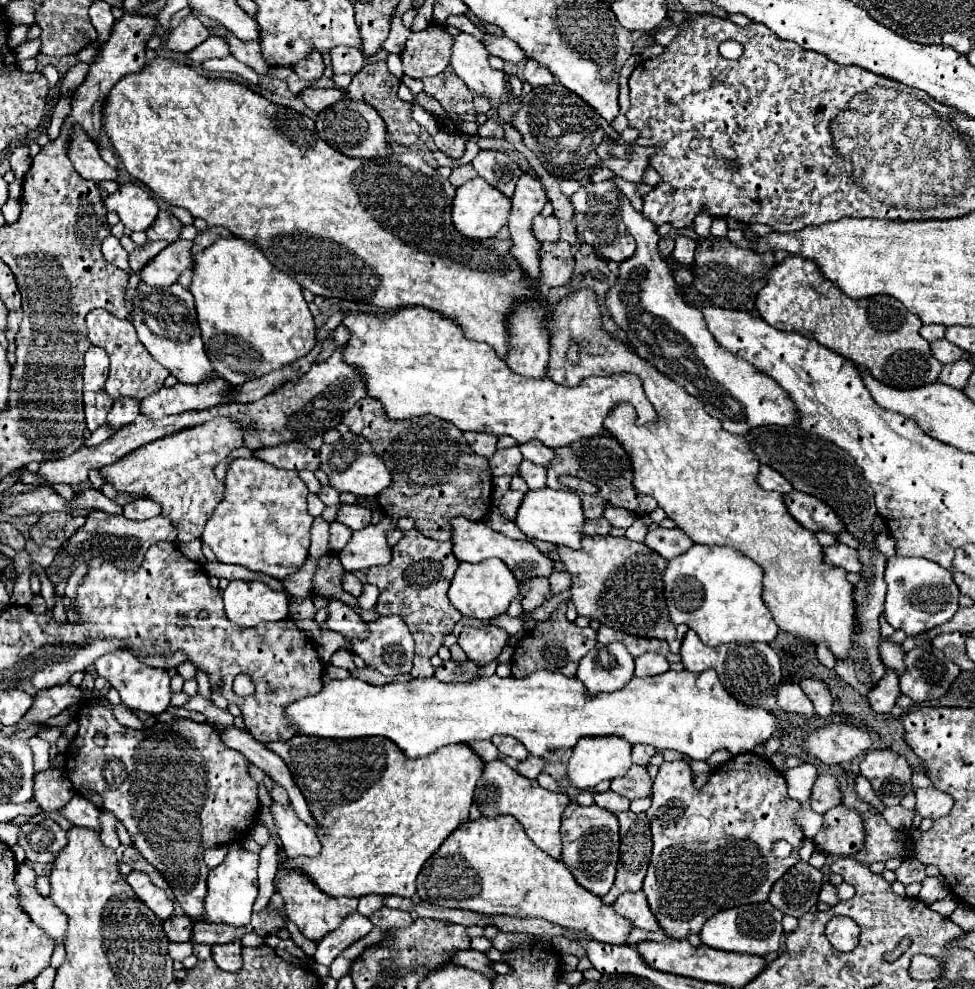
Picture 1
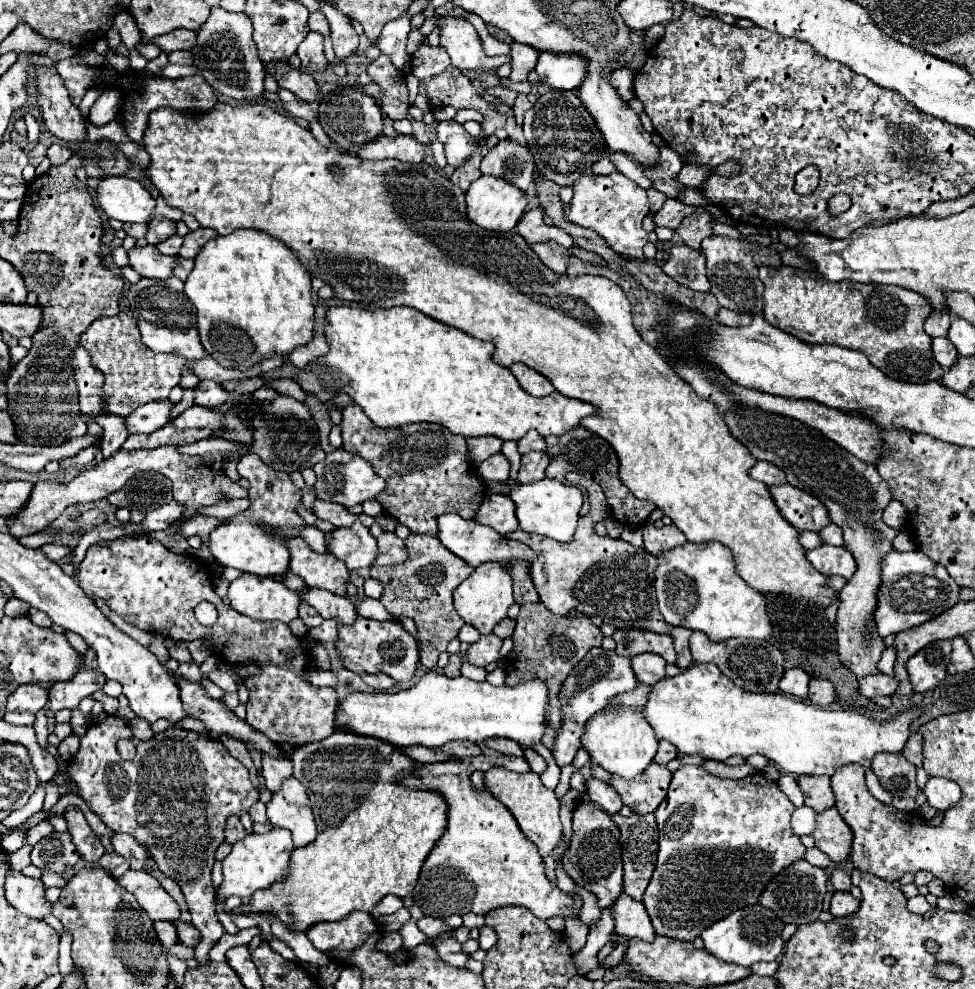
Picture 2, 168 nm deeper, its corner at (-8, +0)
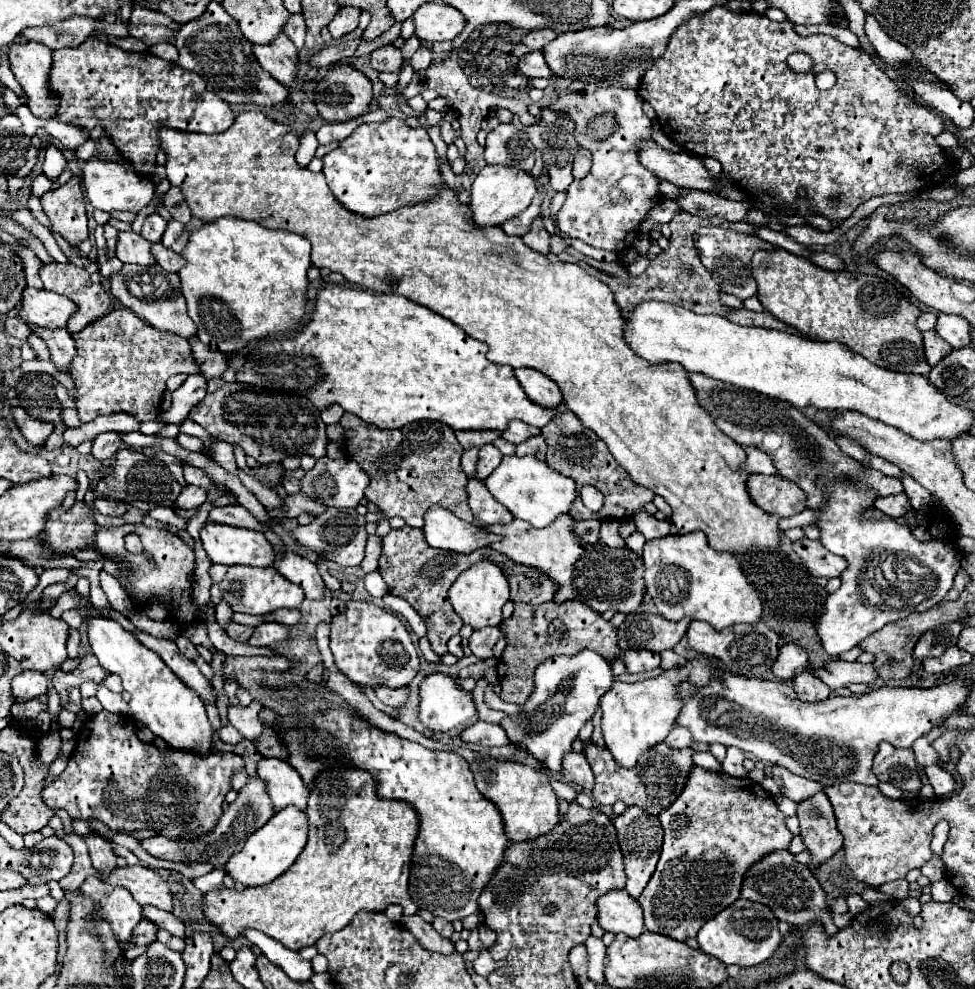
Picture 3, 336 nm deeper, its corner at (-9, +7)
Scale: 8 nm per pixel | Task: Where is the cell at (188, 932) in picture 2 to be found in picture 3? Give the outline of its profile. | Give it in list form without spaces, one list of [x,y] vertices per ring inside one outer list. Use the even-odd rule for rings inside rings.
[[[146,905],[146,907],[142,907],[142,917],[152,921],[156,927],[170,931],[176,937],[184,937],[184,923],[178,917],[174,917],[172,913],[166,913],[162,909]]]

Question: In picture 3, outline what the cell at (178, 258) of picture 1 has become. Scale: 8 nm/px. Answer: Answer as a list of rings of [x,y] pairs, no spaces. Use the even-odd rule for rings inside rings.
[[[120,231],[116,241],[116,257],[122,263],[138,263],[138,265],[154,265],[154,257],[150,257],[150,243],[134,233],[134,231]]]

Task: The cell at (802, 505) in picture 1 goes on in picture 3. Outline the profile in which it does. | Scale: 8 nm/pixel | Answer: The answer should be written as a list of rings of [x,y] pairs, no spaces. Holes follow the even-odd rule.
[[[748,475],[746,479],[750,499],[770,515],[792,517],[804,511],[806,497],[798,485],[778,475]]]

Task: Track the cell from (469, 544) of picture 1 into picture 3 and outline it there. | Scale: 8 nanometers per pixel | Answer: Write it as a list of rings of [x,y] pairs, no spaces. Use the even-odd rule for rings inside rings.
[[[432,505],[424,515],[424,539],[430,547],[448,549],[456,553],[472,553],[474,549],[488,547],[498,541],[498,535],[486,533],[476,523],[466,523],[454,517],[454,513]]]

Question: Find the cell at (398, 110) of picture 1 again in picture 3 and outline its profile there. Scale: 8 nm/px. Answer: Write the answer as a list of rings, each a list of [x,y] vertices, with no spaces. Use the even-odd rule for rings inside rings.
[[[386,45],[386,47],[380,47],[376,51],[372,51],[372,67],[376,71],[390,71],[390,73],[396,73],[400,67],[402,67],[402,55],[400,55],[400,49],[392,47],[392,45]]]

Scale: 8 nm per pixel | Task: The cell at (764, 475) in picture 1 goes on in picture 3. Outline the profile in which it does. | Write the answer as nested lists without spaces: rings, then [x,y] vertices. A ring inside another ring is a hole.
[[[746,447],[746,461],[744,465],[740,465],[746,473],[762,473],[762,475],[774,475],[774,463],[770,461],[770,457],[766,457],[766,453],[762,453],[760,449],[752,449]]]

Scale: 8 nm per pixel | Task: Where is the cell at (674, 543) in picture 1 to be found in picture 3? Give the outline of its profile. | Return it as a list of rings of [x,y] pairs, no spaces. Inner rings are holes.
[[[638,511],[632,515],[632,521],[636,523],[636,529],[646,537],[646,541],[666,537],[672,529],[668,521],[660,521],[654,515],[648,515],[646,511]]]

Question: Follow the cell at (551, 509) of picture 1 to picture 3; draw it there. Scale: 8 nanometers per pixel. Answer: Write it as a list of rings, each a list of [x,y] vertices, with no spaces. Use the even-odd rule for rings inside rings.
[[[532,455],[502,457],[502,463],[488,477],[488,491],[516,519],[528,521],[534,527],[546,527],[546,525],[550,525],[550,521],[554,521],[554,517],[568,513],[568,509],[572,507],[572,501],[576,497],[574,481],[570,481],[568,477],[550,469],[544,461],[540,461]]]

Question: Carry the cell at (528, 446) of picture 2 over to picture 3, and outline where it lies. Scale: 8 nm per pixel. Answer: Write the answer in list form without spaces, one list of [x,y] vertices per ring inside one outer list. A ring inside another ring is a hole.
[[[510,421],[510,425],[508,425],[506,431],[502,433],[502,439],[510,441],[510,443],[514,443],[514,445],[526,441],[528,437],[530,437],[530,429],[528,429],[528,425],[522,423],[522,421]]]

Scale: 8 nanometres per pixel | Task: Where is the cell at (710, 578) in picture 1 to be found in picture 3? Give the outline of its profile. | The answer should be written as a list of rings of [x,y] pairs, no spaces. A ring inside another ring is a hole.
[[[704,533],[666,535],[646,541],[644,583],[658,613],[668,621],[690,617],[706,621],[714,629],[724,629],[734,623],[758,623],[762,615],[762,601],[742,573],[736,557],[714,551]]]

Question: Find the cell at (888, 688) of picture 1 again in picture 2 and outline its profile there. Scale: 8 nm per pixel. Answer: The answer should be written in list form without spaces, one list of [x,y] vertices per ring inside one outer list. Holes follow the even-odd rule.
[[[875,674],[875,676],[859,678],[859,690],[867,698],[891,696],[891,694],[895,694],[897,684],[899,684],[899,680],[895,676],[885,676],[885,674]]]

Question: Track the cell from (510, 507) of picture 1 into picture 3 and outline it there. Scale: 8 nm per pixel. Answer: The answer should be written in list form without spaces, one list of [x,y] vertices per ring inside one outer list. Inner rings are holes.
[[[470,479],[466,485],[468,491],[468,505],[474,513],[474,519],[478,519],[482,525],[494,525],[494,523],[510,523],[514,517],[494,501],[490,491],[484,483]]]

